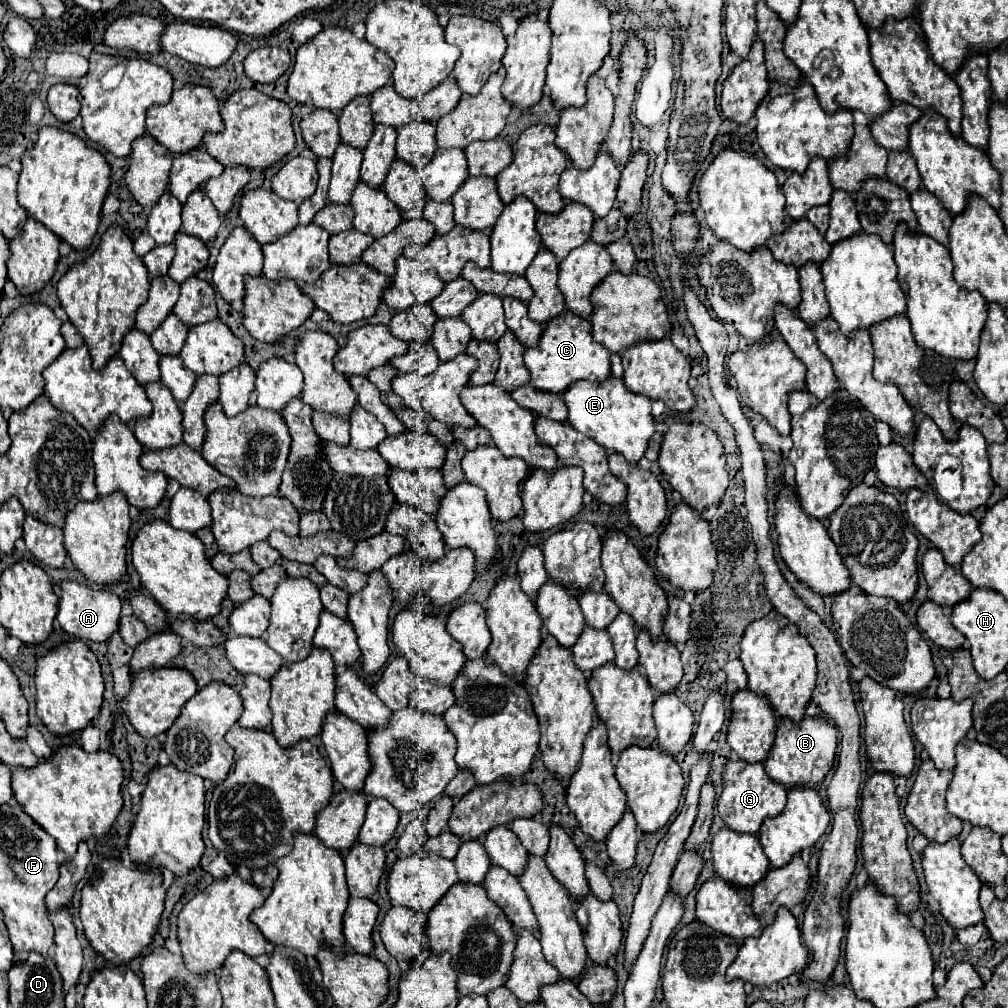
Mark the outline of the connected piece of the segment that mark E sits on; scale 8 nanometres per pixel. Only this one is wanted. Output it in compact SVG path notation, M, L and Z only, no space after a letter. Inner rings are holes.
M609 377L601 385L589 385L587 381L573 383L565 393L563 399L569 409L569 425L603 445L609 453L621 453L627 463L637 465L639 459L647 451L647 443L655 433L655 419L651 417L651 401L633 395L625 389L623 381L617 377Z

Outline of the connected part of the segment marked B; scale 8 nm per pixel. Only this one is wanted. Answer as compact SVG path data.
M803 717L803 721L799 723L781 719L777 727L775 745L765 761L765 771L775 783L781 783L787 791L795 787L815 787L825 779L825 775L833 767L835 747L837 747L837 731L825 719Z

